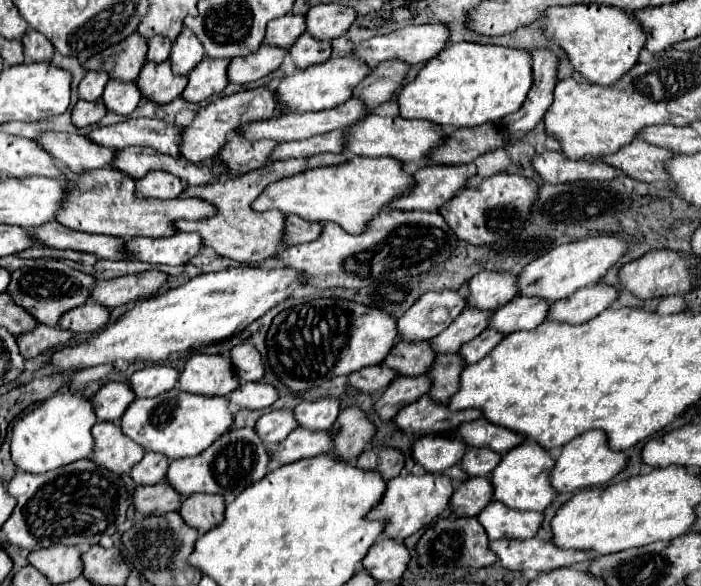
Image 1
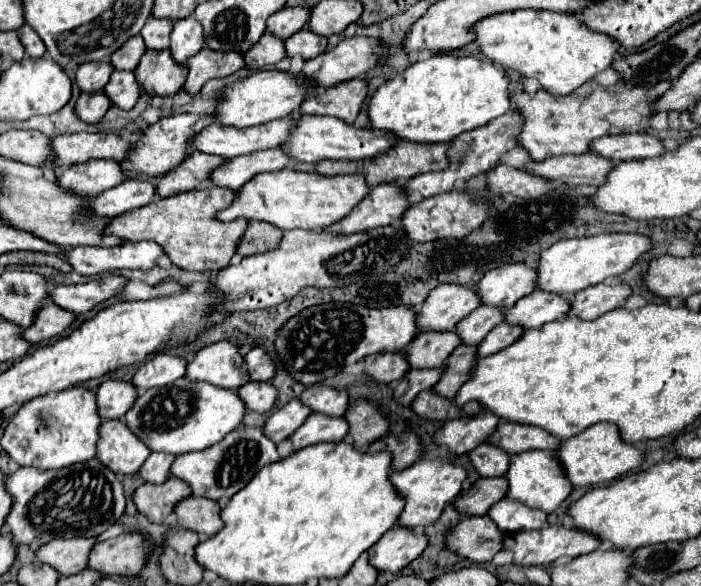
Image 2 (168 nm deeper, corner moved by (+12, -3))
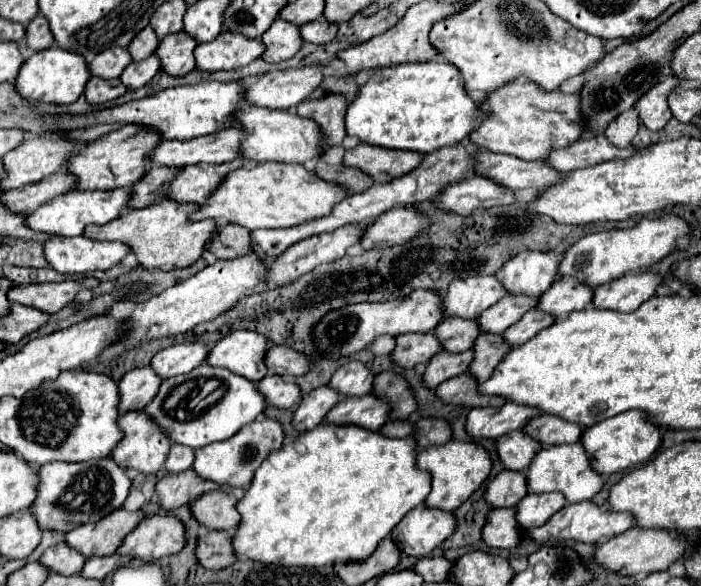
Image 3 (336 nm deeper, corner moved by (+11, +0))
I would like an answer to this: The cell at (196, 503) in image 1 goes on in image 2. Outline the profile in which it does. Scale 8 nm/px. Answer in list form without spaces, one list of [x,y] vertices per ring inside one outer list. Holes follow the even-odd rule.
[[[188,496],[182,502],[176,504],[176,518],[182,528],[194,530],[206,538],[214,536],[224,528],[224,522],[220,518],[220,506],[214,500]]]

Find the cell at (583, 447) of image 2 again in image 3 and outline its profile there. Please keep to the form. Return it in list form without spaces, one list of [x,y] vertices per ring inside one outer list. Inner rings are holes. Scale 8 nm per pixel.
[[[641,411],[619,413],[611,419],[595,423],[589,429],[583,429],[583,433],[581,433],[581,445],[589,457],[591,469],[605,477],[611,473],[617,473],[617,471],[625,471],[625,469],[643,465],[655,453],[659,443],[661,443],[659,427],[649,423],[645,419],[645,413],[641,413]]]

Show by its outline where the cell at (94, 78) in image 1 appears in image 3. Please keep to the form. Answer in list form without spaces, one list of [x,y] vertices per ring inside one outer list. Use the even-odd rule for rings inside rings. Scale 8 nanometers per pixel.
[[[105,49],[105,53],[95,55],[95,59],[89,63],[87,69],[91,77],[115,79],[129,63],[131,63],[131,57],[127,49]]]

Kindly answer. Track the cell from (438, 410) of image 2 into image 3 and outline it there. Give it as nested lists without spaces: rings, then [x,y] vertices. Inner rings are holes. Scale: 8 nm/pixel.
[[[463,373],[459,377],[453,377],[439,387],[435,387],[437,397],[443,403],[453,403],[459,407],[487,407],[489,397],[477,393],[477,383],[469,373]]]

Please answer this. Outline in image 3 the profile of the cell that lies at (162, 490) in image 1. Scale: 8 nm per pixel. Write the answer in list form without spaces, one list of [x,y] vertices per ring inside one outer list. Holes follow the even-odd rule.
[[[187,469],[183,473],[175,473],[175,475],[165,475],[155,485],[157,503],[165,511],[177,509],[181,505],[189,505],[195,497],[209,493],[209,491],[215,491],[215,489],[219,489],[217,483],[203,481],[201,477],[197,477],[197,473],[193,469]]]

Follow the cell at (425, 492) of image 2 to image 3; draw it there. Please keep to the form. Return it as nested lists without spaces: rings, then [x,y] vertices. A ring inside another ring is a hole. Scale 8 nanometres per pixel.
[[[449,441],[449,443],[439,445],[439,447],[421,449],[417,453],[417,469],[423,469],[423,471],[431,473],[431,481],[433,481],[431,493],[425,497],[425,505],[429,509],[455,511],[487,479],[487,475],[491,471],[491,457],[485,449],[477,447],[475,443]]]

